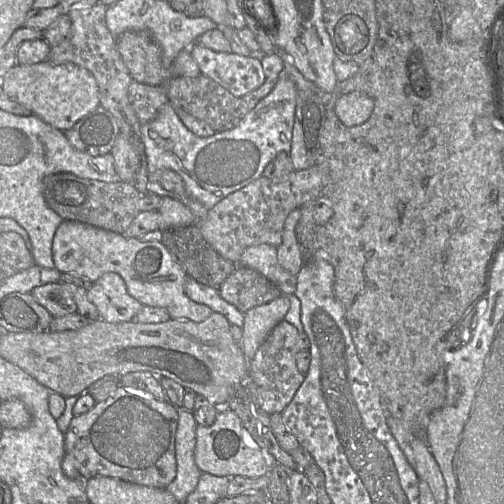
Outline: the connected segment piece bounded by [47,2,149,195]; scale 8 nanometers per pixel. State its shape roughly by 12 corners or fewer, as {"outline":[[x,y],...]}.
{"outline":[[107,6],[67,8],[70,35],[47,61],[93,75],[100,105],[139,155],[132,184],[148,193],[133,79],[106,25]]}

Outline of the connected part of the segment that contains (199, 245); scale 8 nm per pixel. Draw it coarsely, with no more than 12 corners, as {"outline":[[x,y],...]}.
{"outline":[[199,226],[169,227],[162,244],[187,276],[219,289],[239,264]]}

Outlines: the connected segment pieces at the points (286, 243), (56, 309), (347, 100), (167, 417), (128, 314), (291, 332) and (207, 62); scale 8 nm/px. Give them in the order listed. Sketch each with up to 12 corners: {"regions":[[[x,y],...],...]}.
{"regions":[[[300,209],[289,213],[282,243],[279,264],[297,276],[304,264],[296,237]],[[64,282],[35,287],[31,294],[53,317],[77,312]],[[363,91],[337,97],[334,111],[347,127],[366,122],[374,99]],[[121,386],[64,434],[87,480],[166,489],[179,408]],[[114,272],[93,282],[87,297],[99,318],[132,321],[144,306]],[[285,319],[249,362],[258,402],[283,412],[305,378]],[[189,51],[201,74],[242,98],[266,80],[259,56]]]}

